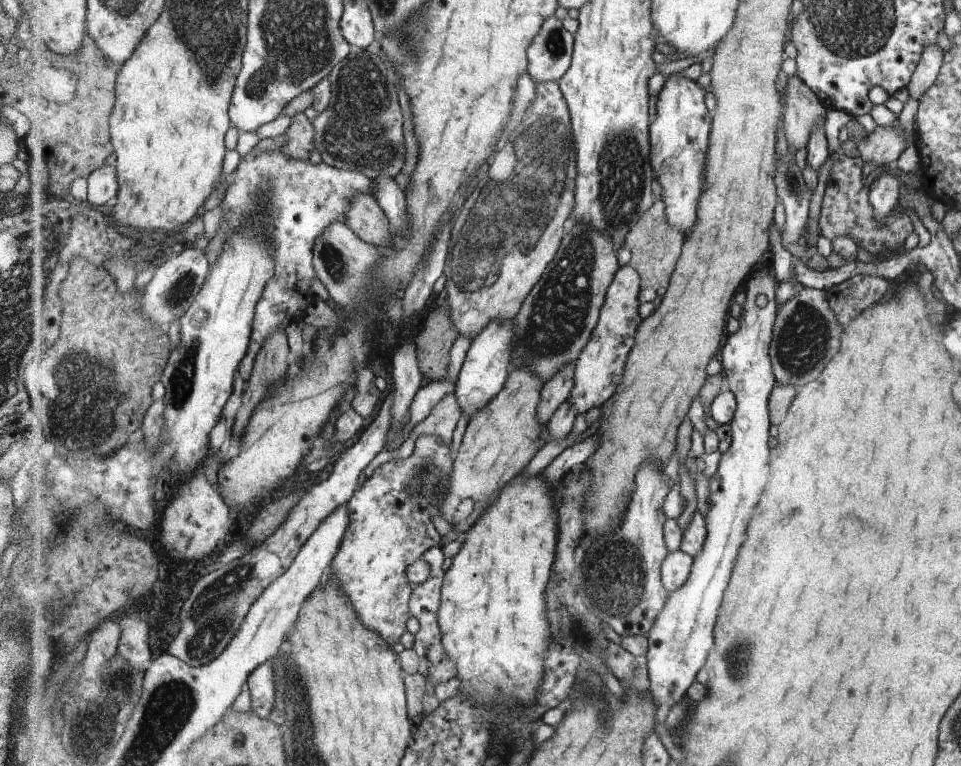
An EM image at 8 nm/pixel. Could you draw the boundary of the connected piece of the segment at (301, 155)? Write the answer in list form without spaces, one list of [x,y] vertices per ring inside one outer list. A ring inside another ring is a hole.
[[[303,111],[298,112],[286,134],[287,142],[280,151],[285,152],[293,160],[309,160],[311,150],[315,149],[315,126],[311,124],[311,119],[307,118]]]

